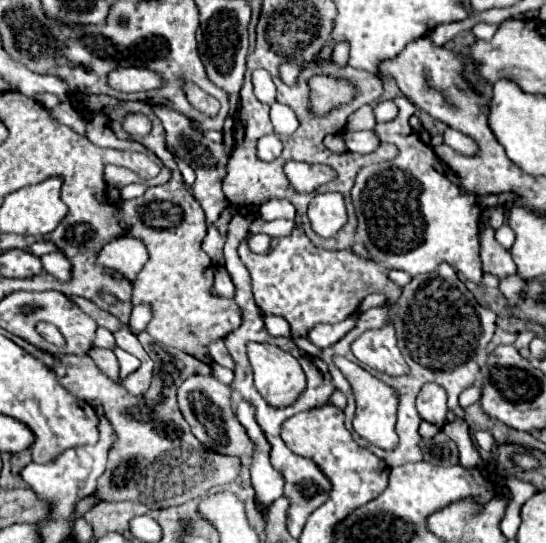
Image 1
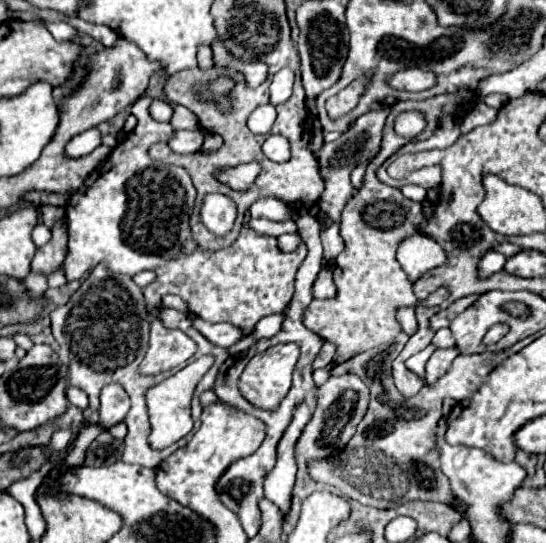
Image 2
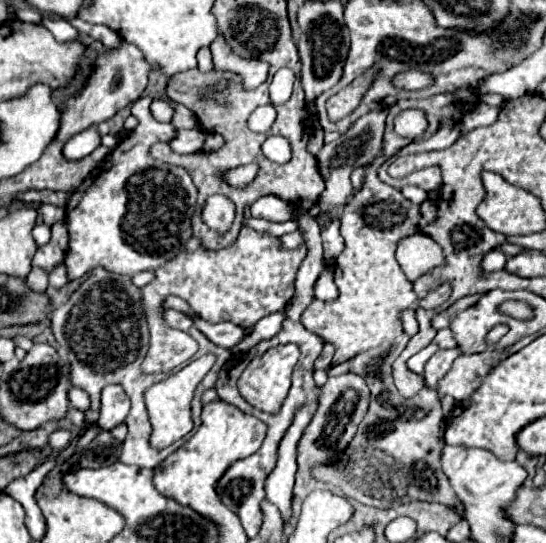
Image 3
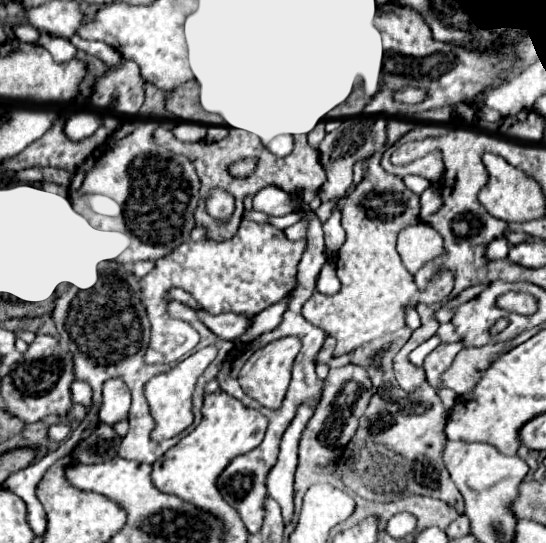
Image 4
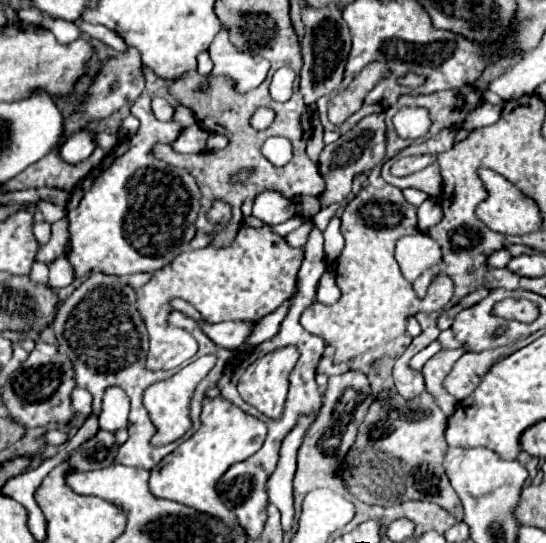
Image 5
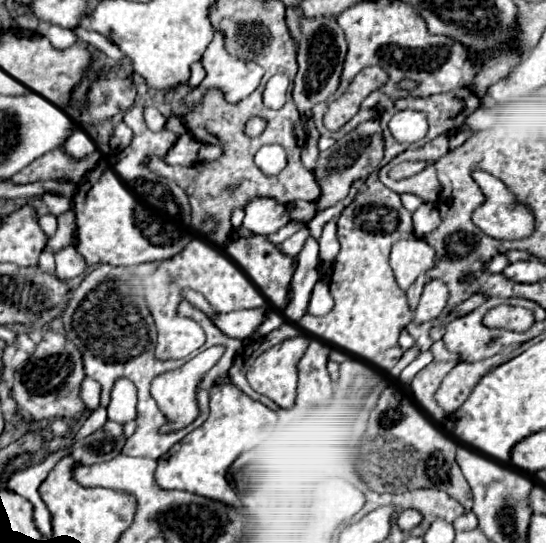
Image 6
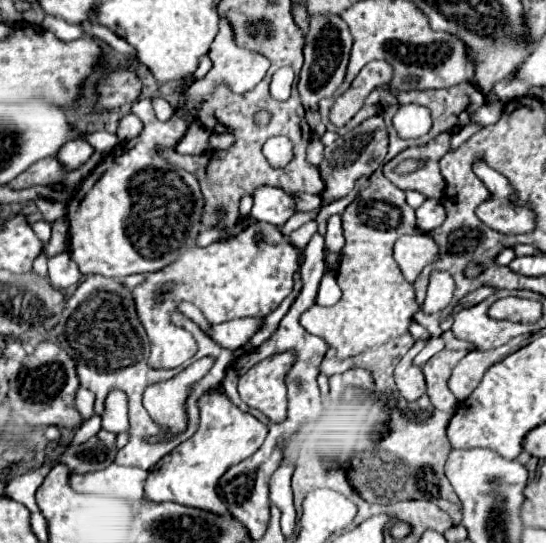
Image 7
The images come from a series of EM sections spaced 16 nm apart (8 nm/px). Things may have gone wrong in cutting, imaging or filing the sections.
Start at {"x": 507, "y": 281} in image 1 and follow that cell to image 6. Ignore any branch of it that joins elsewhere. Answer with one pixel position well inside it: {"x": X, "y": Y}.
{"x": 46, "y": 263}

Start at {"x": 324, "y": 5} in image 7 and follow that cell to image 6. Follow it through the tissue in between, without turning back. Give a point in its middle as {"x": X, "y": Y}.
{"x": 332, "y": 0}

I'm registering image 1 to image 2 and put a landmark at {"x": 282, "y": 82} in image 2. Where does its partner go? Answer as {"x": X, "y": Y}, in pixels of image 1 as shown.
{"x": 263, "y": 82}

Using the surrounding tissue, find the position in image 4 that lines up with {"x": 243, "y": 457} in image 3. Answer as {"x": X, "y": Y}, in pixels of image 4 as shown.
{"x": 244, "y": 451}

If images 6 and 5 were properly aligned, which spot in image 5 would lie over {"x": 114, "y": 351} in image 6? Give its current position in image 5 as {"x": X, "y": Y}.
{"x": 106, "y": 360}

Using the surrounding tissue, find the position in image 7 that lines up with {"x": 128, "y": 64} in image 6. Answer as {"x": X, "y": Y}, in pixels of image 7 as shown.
{"x": 135, "y": 56}

